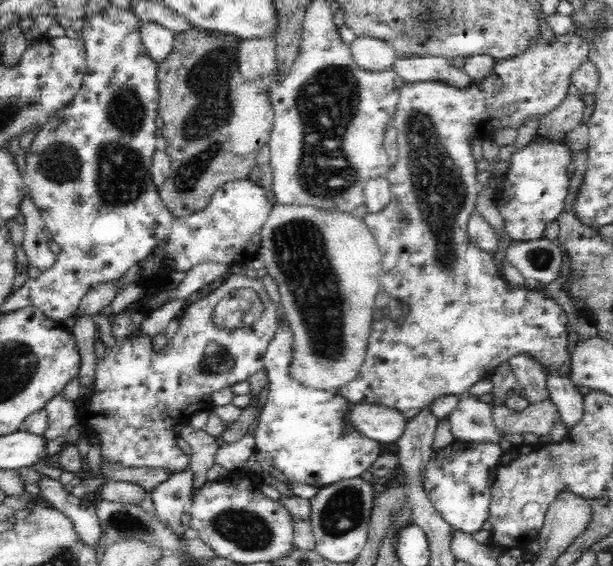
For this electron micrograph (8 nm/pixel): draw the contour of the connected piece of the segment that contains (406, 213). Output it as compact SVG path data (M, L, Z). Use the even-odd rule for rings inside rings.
M573 32L552 36L549 43L540 34L537 34L537 36L531 38L531 44L527 48L527 52L511 56L505 60L497 60L494 65L494 71L490 73L490 76L487 76L486 79L475 80L472 87L455 88L453 85L449 86L439 81L404 83L401 86L400 97L394 116L394 126L398 134L398 156L396 162L393 166L390 166L390 170L385 176L390 186L392 199L378 213L367 213L363 221L375 237L376 244L382 253L383 270L378 279L380 290L389 299L397 299L407 304L409 307L409 316L405 318L405 323L401 324L401 328L396 327L396 322L390 322L387 315L380 323L375 323L376 329L370 333L365 360L359 371L358 378L355 378L355 381L349 382L347 386L343 386L339 390L339 393L350 404L379 405L395 409L405 417L405 422L407 422L416 417L422 410L429 407L431 402L437 400L437 397L464 396L471 386L478 384L480 381L490 379L490 376L499 364L511 359L515 354L519 354L519 352L524 352L527 356L535 358L544 371L556 370L556 372L560 372L563 375L570 374L569 366L571 366L572 362L567 353L568 320L563 308L536 290L524 290L519 287L508 286L503 278L500 277L492 255L477 248L477 246L471 243L471 239L469 239L467 222L470 214L476 209L475 200L477 200L479 192L476 184L477 179L475 179L478 170L476 169L475 158L471 154L471 141L474 138L481 139L482 142L486 138L493 139L495 132L499 128L514 128L515 130L519 130L528 120L535 118L539 122L546 114L554 111L568 95L569 86L572 84L572 72L575 72L575 70L588 60L589 52L590 45L585 39L581 39L581 37L578 37Z

